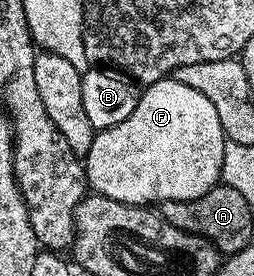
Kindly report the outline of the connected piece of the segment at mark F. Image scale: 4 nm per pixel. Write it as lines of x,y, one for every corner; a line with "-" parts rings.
172,76
164,77
154,85
144,86
139,103
135,103
135,111
131,111
123,123
94,132
91,147
83,158
85,179
94,194
128,205
149,207
171,199
197,199
207,195
207,191
221,181
226,140
214,105
195,91
195,87
187,87
187,83
179,83

